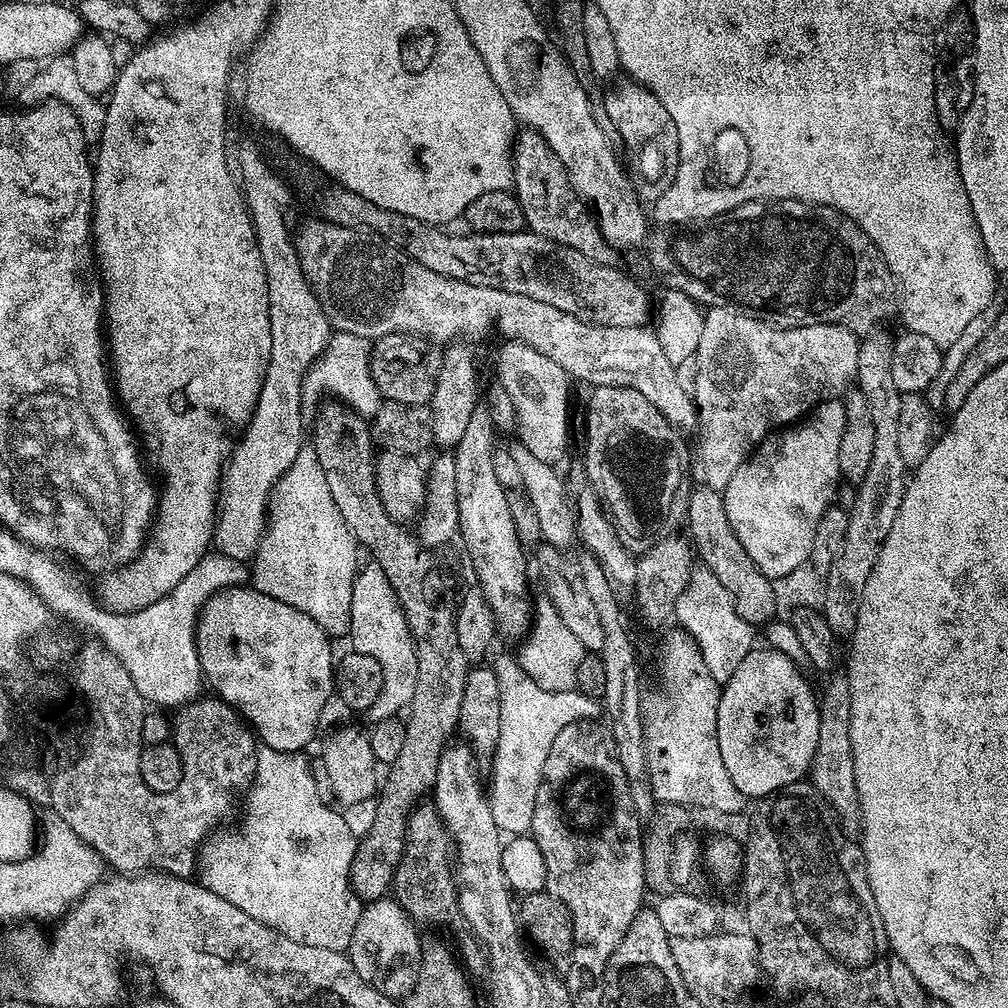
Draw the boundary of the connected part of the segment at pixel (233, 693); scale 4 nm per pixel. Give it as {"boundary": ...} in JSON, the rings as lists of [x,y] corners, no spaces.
{"boundary":[[[248,586],[226,587],[212,594],[199,611],[198,619],[195,621],[195,645],[203,679],[209,685],[212,683],[213,690],[211,691],[219,699],[238,710],[239,715],[254,729],[256,736],[260,735],[269,747],[276,748],[279,752],[296,754],[304,750],[300,748],[306,747],[311,742],[312,735],[316,732],[316,723],[320,720],[320,711],[327,706],[328,695],[330,697],[333,695],[334,655],[332,656],[332,648],[328,645],[328,640],[330,640],[329,633],[325,632],[318,622],[314,622],[314,618],[294,610],[294,606],[286,606],[286,602],[276,602],[274,598],[270,598],[266,594],[253,591]]]}

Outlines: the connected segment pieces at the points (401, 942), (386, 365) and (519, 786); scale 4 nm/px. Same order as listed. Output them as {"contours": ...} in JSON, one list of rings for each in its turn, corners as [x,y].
{"contours":[[[[394,898],[376,900],[366,905],[351,925],[348,937],[346,955],[352,962],[352,969],[367,982],[380,982],[376,980],[382,979],[403,956],[417,951],[416,932],[412,927],[413,921]]],[[[389,332],[387,336],[375,337],[373,344],[376,345],[370,348],[368,370],[379,395],[385,401],[388,399],[400,404],[396,406],[427,405],[440,372],[442,356],[436,353],[437,345],[431,339],[403,332]]],[[[521,675],[520,680],[503,681],[498,693],[500,700],[500,725],[498,726],[498,740],[496,742],[496,754],[492,764],[492,788],[496,791],[495,807],[498,809],[498,823],[505,833],[524,834],[532,827],[534,818],[534,802],[538,794],[540,779],[546,766],[546,758],[550,754],[550,746],[554,746],[554,738],[577,719],[576,703],[581,702],[580,692],[551,692],[542,690],[538,682],[534,682],[528,676]]]]}

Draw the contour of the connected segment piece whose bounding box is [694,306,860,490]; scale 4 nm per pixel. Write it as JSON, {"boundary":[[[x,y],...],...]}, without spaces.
{"boundary":[[[736,306],[709,307],[703,317],[701,337],[694,355],[694,403],[700,432],[700,445],[696,448],[696,460],[700,463],[699,483],[706,488],[722,490],[734,470],[738,470],[738,466],[742,466],[771,433],[807,417],[821,403],[820,395],[835,364],[836,374],[842,380],[851,381],[856,374],[860,340],[851,327],[804,322],[796,326],[800,328],[775,328],[759,318],[764,319]]]}

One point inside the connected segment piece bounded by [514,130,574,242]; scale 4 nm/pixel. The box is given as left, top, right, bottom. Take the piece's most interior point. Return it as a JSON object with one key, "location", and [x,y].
{"location":[538,163]}

